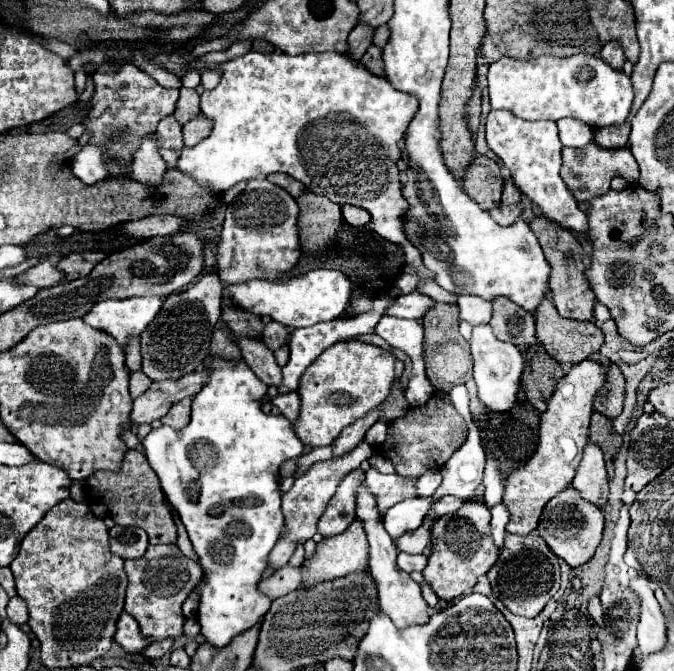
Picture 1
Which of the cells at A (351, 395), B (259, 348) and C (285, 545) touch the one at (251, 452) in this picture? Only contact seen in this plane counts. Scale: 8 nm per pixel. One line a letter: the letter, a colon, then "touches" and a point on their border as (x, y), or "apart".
A: touches (297, 435)
B: touches (254, 372)
C: touches (282, 512)

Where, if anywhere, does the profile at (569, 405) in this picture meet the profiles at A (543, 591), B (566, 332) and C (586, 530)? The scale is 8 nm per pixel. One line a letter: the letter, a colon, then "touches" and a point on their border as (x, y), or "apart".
A: touches (520, 535)
B: touches (583, 361)
C: touches (547, 503)

